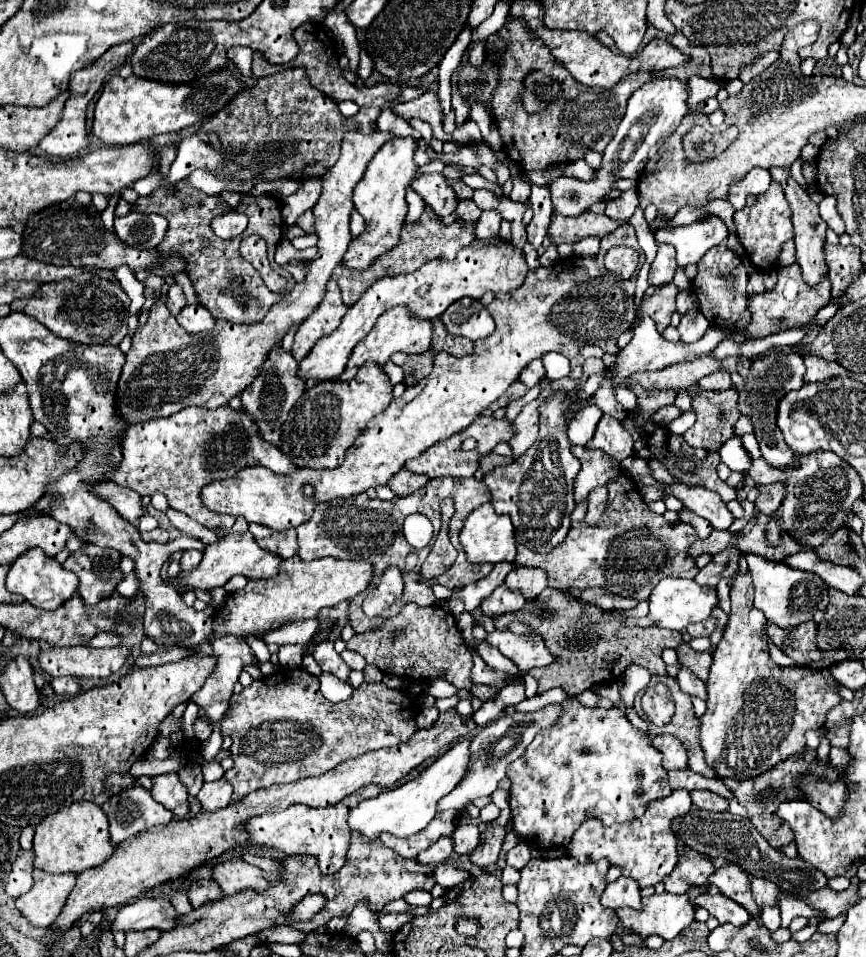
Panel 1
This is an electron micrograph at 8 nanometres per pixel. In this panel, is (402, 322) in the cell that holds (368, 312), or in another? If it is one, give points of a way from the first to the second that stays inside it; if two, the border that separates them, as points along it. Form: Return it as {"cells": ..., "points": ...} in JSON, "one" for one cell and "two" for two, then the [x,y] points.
{"cells":"two","points":[[363,340],[378,322],[381,314],[396,307],[408,309],[412,317],[430,321]]}

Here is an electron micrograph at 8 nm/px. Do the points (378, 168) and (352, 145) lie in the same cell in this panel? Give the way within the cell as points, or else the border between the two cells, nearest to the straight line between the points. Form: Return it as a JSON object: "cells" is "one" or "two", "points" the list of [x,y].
{"cells":"two","points":[[355,210],[353,202],[355,186],[365,175],[369,162],[381,149],[381,146],[395,137]]}

